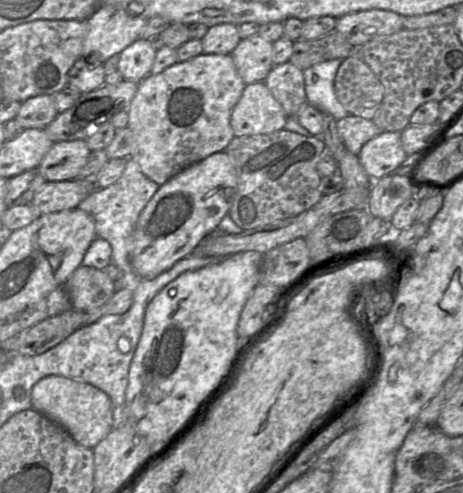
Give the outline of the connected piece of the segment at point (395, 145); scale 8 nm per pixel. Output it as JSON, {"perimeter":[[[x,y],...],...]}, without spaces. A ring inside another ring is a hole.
{"perimeter":[[[381,132],[368,141],[361,149],[358,158],[367,175],[379,180],[394,171],[407,157],[403,149],[401,132]]]}

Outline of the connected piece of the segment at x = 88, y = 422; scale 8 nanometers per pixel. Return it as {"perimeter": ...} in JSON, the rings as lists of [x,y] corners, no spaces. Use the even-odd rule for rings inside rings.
{"perimeter":[[[48,375],[35,383],[31,391],[32,408],[51,418],[78,444],[93,449],[114,427],[112,403],[102,390],[80,379]]]}

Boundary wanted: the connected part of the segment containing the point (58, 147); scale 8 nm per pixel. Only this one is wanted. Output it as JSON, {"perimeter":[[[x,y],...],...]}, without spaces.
{"perimeter":[[[85,140],[54,142],[37,169],[47,181],[73,180],[87,164],[90,153]]]}

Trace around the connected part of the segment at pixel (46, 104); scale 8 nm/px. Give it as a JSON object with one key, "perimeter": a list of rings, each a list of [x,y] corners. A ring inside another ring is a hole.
{"perimeter":[[[45,94],[23,101],[15,118],[24,129],[44,129],[57,115],[54,95]]]}

